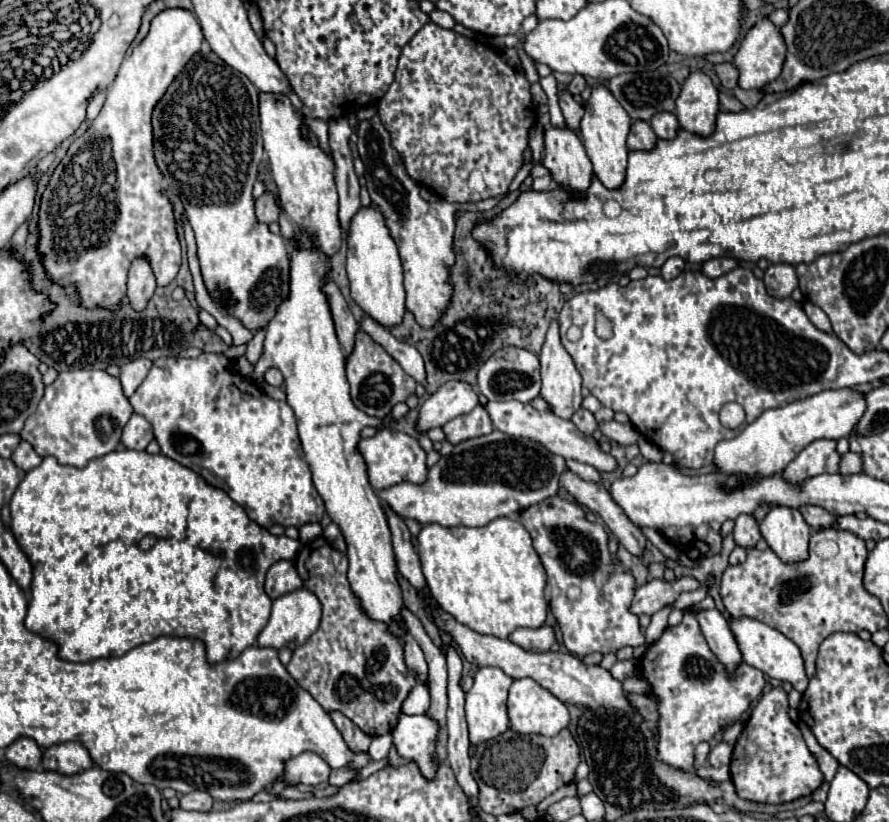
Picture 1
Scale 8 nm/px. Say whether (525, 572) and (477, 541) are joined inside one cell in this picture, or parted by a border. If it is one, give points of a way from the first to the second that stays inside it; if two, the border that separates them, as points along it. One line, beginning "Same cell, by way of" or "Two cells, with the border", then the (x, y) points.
Same cell, by way of (513, 562)

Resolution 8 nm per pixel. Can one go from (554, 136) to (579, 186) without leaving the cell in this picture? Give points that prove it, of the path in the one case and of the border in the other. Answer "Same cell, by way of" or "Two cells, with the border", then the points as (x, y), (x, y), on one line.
Same cell, by way of (560, 137), (565, 157), (573, 171)

